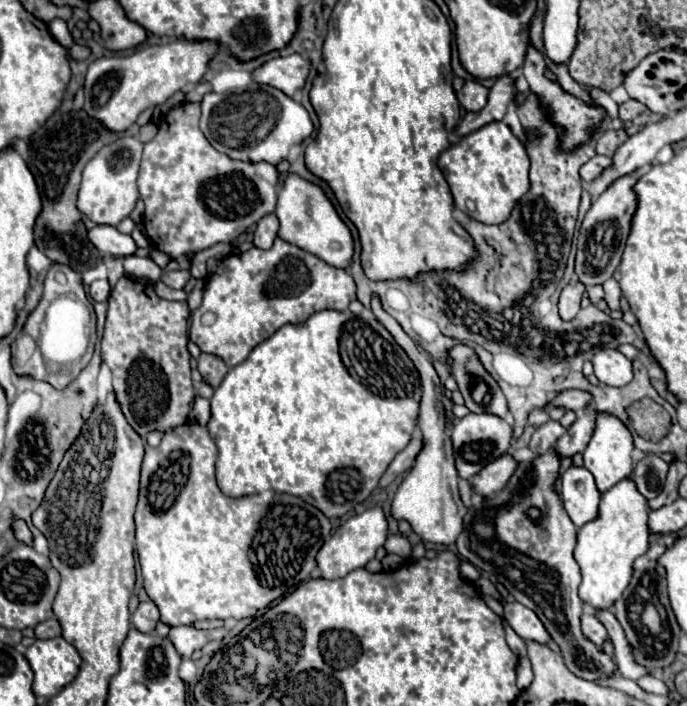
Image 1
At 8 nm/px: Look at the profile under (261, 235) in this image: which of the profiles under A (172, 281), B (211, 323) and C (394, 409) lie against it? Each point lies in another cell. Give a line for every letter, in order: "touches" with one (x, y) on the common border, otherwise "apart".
A: apart
B: touches (264, 248)
C: apart

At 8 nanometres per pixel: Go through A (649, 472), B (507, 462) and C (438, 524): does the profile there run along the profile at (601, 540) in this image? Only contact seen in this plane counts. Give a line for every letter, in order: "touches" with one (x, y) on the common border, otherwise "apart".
A: touches (638, 489)
B: apart
C: apart

